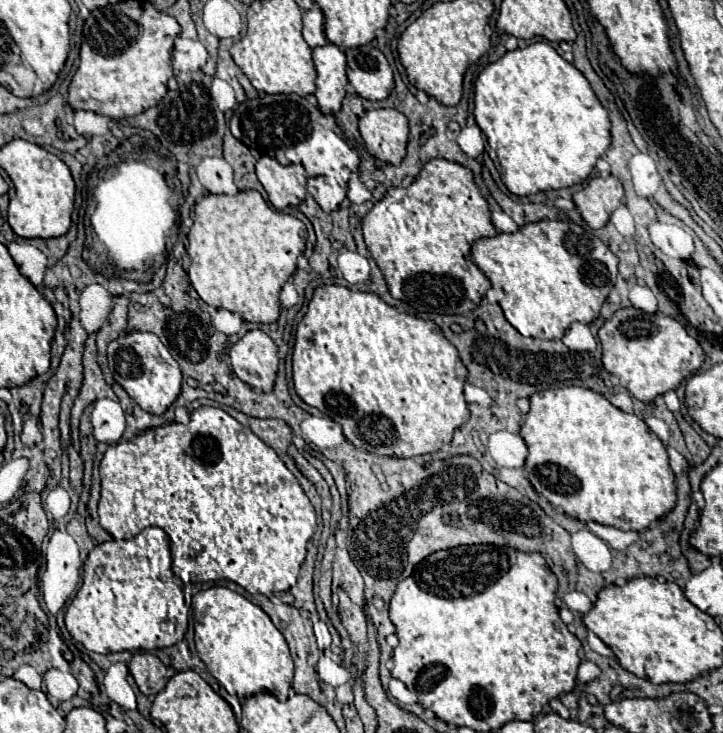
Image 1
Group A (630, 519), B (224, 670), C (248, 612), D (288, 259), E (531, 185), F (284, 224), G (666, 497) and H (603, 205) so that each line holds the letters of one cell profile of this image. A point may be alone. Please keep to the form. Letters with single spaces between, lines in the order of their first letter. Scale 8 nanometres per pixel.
A G
B C
D F
E
H

